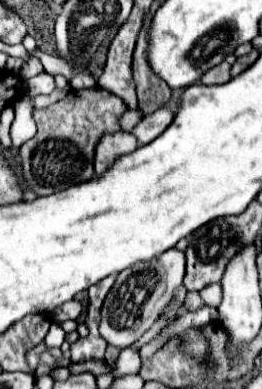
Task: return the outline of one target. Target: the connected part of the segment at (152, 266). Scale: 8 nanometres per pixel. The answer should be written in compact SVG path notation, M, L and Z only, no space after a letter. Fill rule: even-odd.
M171 248L171 252L163 252L163 256L151 262L135 264L133 268L123 270L117 276L101 308L101 324L99 324L101 336L117 348L131 346L153 326L153 322L161 316L165 306L173 300L175 290L183 284L183 276L185 276L185 252L177 248ZM131 316L133 316L133 324L131 324Z

